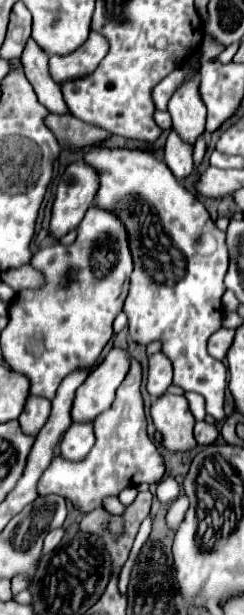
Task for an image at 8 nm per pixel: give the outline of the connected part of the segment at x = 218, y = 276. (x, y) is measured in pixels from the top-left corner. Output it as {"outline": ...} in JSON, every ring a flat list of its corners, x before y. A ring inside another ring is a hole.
{"outline":[[94,146,86,152,84,156,86,162,90,162,90,166,94,166,100,174,100,188,98,188,98,194,96,194,96,204,100,208,106,208,106,210,112,210,120,216,120,220,124,222,126,230,128,230,128,236,130,236,130,250,132,250,132,256,134,256,134,272,132,272,132,278,130,278,130,294,126,298,126,304,124,304,124,312,128,316,128,322,130,322,130,338,139,345,146,346,154,340,160,340,162,342,162,352,164,356,174,364,174,382,176,386,180,386,184,392,198,392,204,396,206,400,206,412,212,414,216,418,216,422,224,420,224,392,226,392,226,366,220,362,220,360,214,360,208,350,206,350,206,342,208,338,218,330,222,328,222,296,226,292,226,286,224,286,224,276,226,276,226,268,228,268,228,248,226,248,226,242,224,242,224,232,218,230,218,226,214,224,214,220,210,218,210,214,206,212,204,204,192,194,188,192,176,178,174,174,170,172,170,168,158,160,152,152,144,152,144,150,134,150,134,148,102,148,102,146]]}

